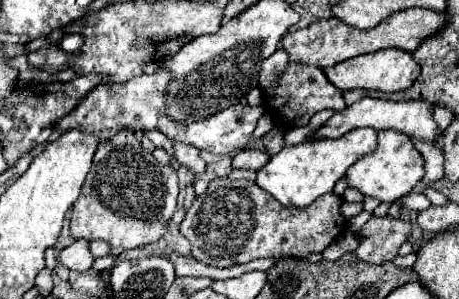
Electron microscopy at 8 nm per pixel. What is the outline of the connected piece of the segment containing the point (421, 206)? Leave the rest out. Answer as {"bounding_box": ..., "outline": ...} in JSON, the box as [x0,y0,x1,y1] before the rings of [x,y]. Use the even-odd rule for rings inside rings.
{"bounding_box":[400,193,430,211],"outline":[[[410,193],[410,195],[406,195],[406,197],[400,199],[400,201],[402,201],[402,205],[404,205],[406,209],[414,209],[414,211],[424,211],[424,209],[430,207],[430,201],[428,201],[426,195],[422,195],[422,193]]]}

